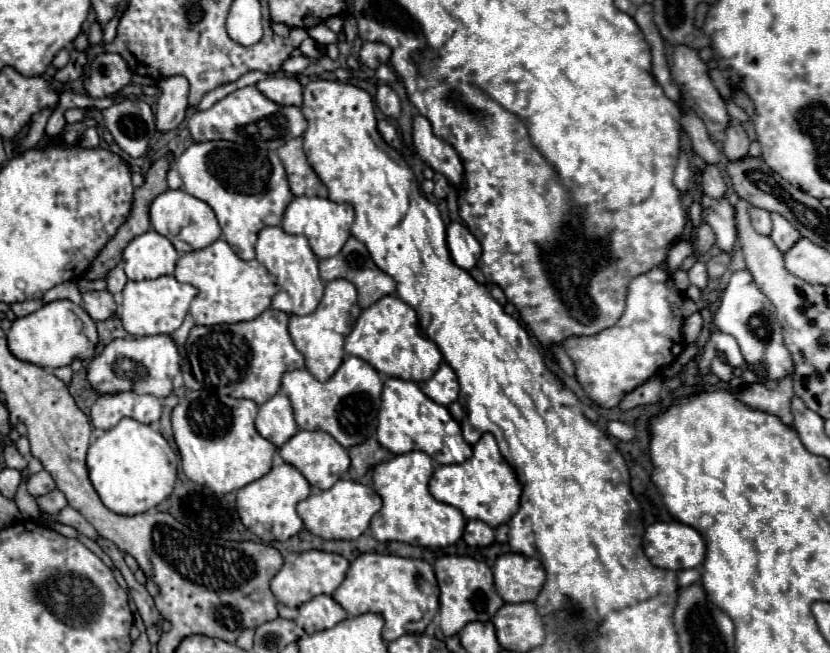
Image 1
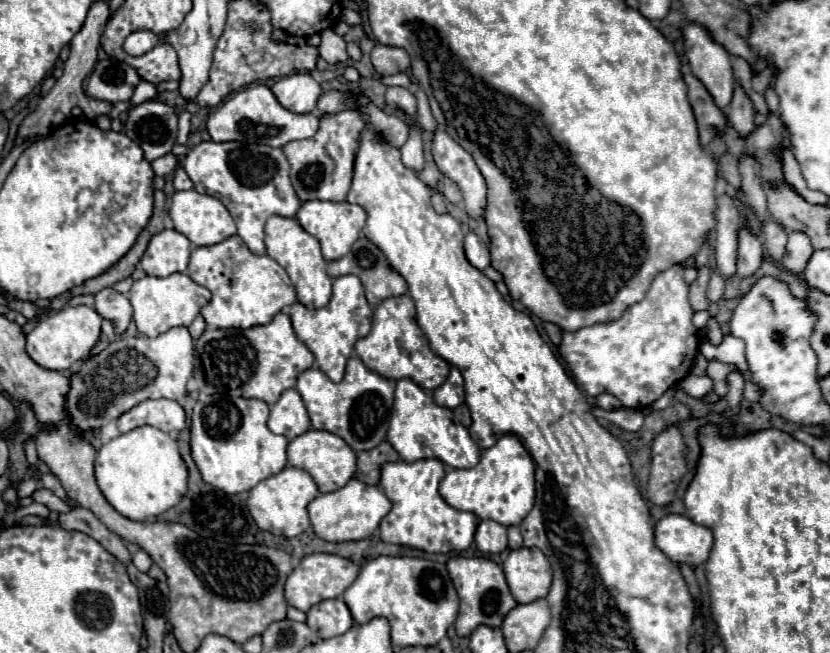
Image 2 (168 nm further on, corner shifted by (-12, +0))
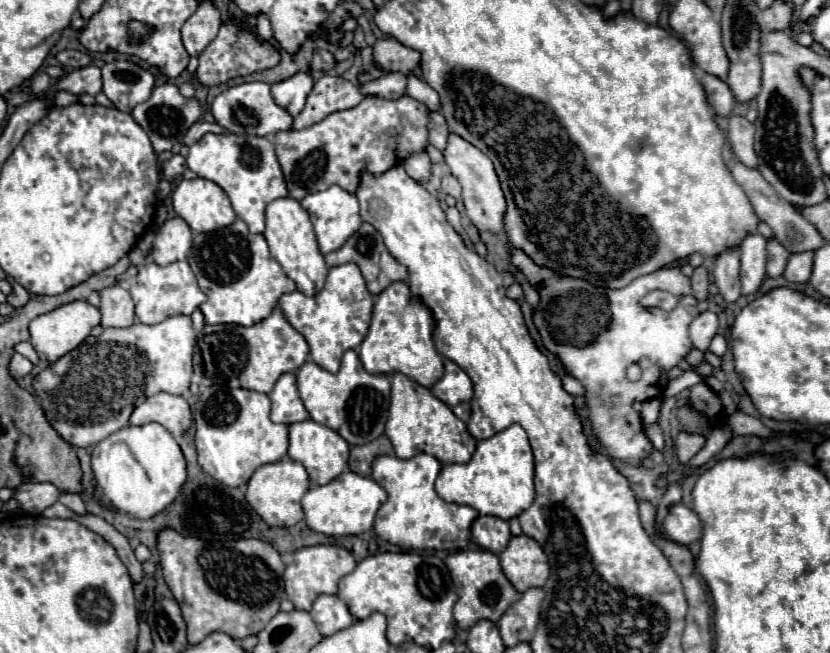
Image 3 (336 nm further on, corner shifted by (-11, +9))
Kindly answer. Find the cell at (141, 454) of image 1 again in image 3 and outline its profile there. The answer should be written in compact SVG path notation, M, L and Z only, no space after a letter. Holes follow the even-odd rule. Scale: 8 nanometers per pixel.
M160 423L124 427L92 449L92 473L104 497L124 513L150 519L170 505L186 481L186 461L172 433Z

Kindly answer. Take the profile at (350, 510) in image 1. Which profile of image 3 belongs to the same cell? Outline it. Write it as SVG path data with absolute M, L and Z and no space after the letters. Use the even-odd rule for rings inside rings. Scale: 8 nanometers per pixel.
M344 471L338 479L326 483L326 485L316 485L306 491L302 497L302 507L304 507L304 519L308 527L316 533L332 535L332 537L342 537L342 535L358 535L364 531L370 531L374 525L376 511L380 505L386 501L386 491L368 477L362 477L354 471Z

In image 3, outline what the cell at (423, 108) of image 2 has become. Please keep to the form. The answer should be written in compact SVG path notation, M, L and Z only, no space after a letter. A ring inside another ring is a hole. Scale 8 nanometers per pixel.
M430 111L428 113L428 141L436 147L436 149L444 149L446 147L446 137L448 137L448 127L446 127L446 119L442 117L440 111Z

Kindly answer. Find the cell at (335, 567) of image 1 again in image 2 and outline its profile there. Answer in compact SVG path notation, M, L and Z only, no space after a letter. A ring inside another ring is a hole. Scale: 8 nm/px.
M309 554L289 574L289 578L285 582L285 600L291 606L307 612L311 606L319 604L319 600L341 596L345 592L345 588L349 588L355 582L357 574L359 574L359 566L347 558L341 558L335 554Z

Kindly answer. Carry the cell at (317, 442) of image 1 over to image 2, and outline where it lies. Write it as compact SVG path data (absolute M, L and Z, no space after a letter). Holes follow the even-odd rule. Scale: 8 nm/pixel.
M311 428L293 438L287 446L287 460L291 466L309 472L321 492L335 492L335 488L343 488L343 484L347 484L347 480L355 474L355 452L345 444L345 440L327 430Z

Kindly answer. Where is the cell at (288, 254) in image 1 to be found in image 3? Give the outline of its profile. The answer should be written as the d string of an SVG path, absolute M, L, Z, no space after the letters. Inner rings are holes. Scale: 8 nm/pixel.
M292 197L274 199L266 207L266 231L264 231L264 237L268 241L270 253L284 267L286 275L298 285L298 289L304 295L318 295L318 291L322 291L322 287L324 287L328 267L324 263L324 257L322 257L320 249L318 249L310 217L300 207L300 203L296 199L292 199Z

